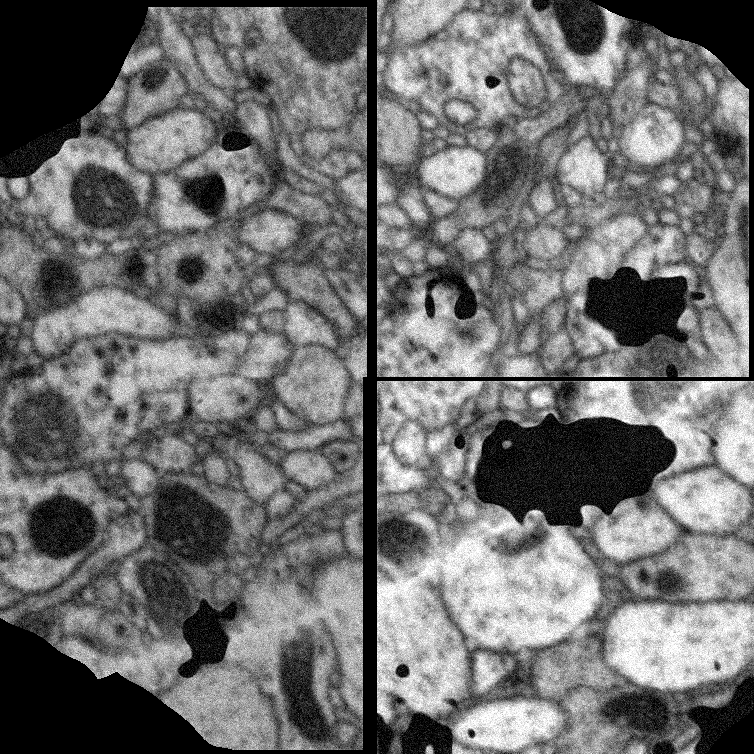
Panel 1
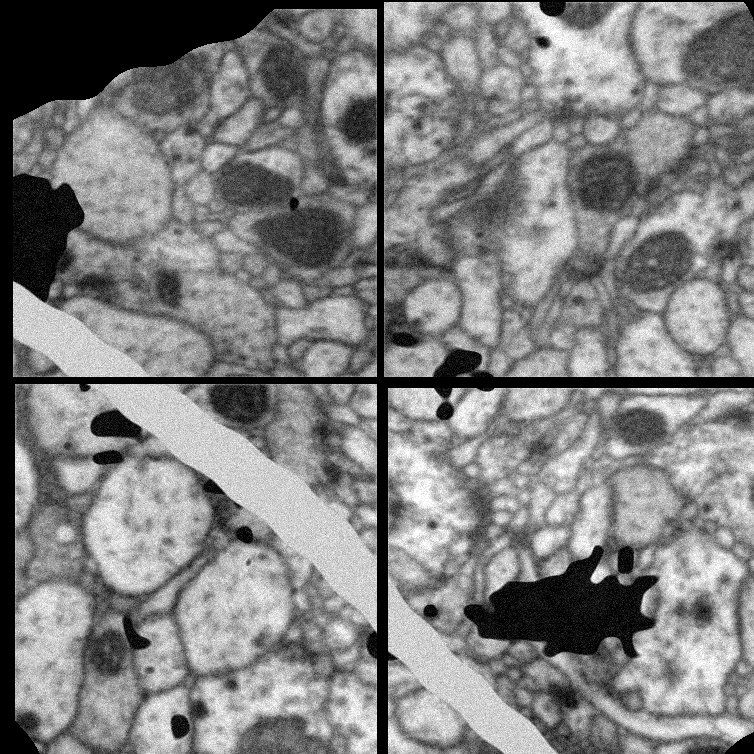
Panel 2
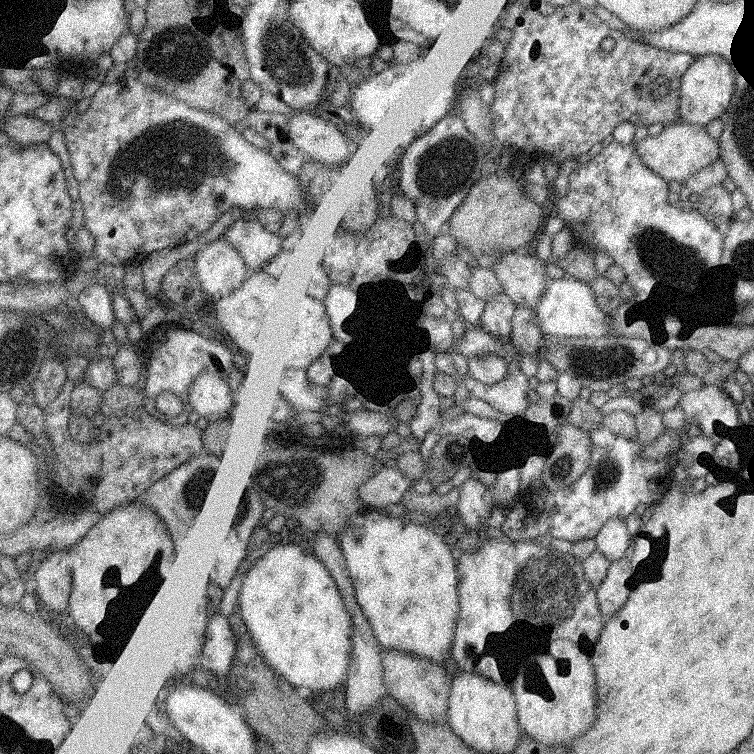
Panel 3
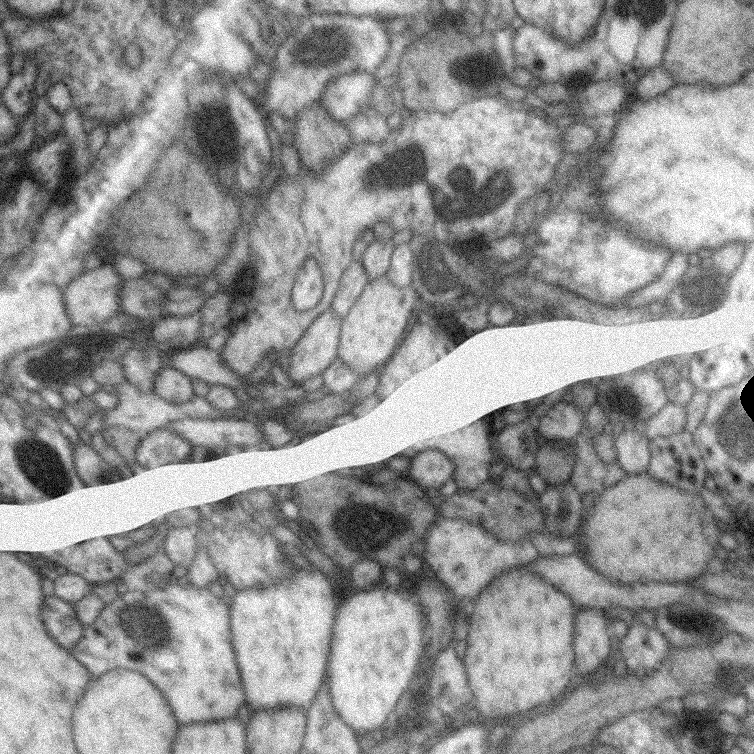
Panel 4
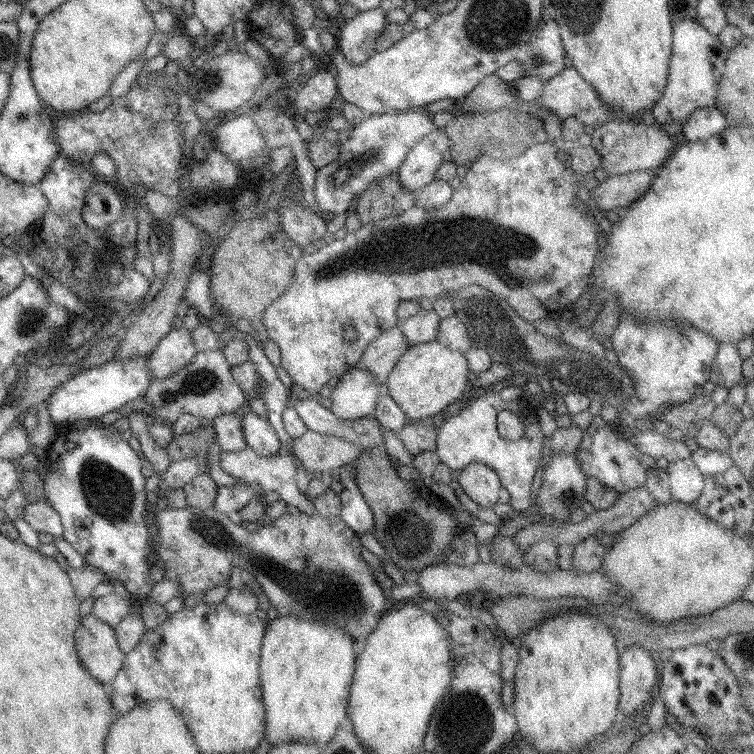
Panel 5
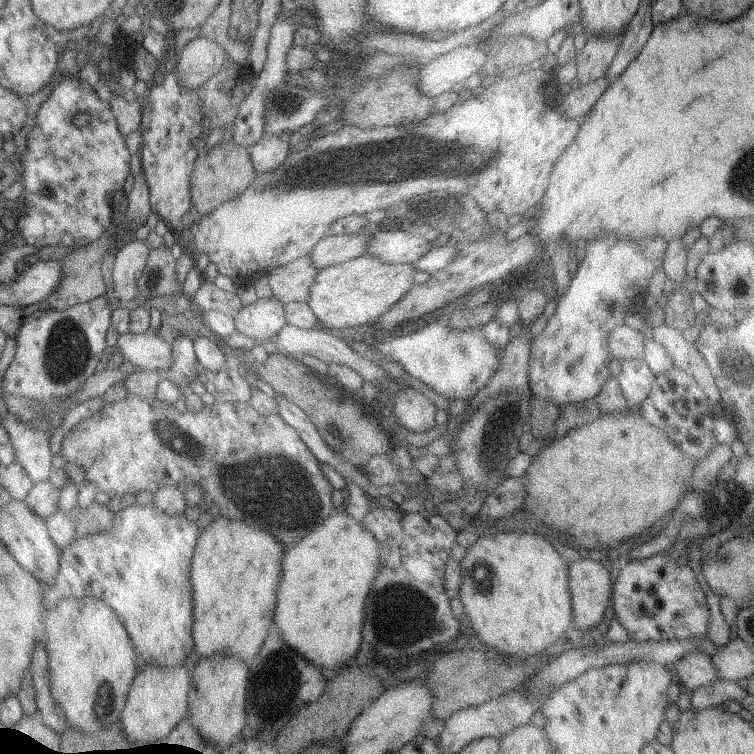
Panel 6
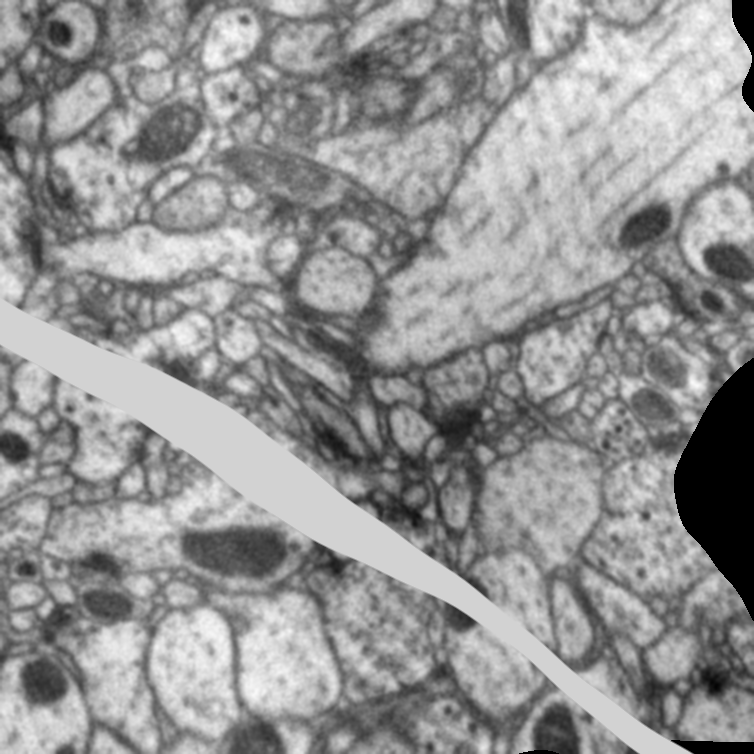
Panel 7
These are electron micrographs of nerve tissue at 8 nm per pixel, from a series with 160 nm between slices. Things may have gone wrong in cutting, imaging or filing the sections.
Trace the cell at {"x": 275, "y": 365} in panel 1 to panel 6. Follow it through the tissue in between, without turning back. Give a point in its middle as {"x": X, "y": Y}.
{"x": 291, "y": 282}

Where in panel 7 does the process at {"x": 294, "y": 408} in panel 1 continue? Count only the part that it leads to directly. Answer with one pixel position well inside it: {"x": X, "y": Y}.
{"x": 335, "y": 283}

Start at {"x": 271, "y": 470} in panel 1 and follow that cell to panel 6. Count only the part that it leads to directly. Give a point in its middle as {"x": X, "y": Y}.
{"x": 459, "y": 364}

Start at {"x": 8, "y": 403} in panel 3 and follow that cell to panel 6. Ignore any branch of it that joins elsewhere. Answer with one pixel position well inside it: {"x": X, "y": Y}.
{"x": 635, "y": 380}

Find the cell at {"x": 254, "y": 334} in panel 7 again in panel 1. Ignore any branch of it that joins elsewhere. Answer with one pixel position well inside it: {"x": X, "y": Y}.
{"x": 304, "y": 326}

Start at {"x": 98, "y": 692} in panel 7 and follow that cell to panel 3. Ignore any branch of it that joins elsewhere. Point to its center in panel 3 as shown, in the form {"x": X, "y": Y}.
{"x": 515, "y": 598}

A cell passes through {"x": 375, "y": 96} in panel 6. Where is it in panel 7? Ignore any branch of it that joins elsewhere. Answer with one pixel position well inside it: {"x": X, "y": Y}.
{"x": 305, "y": 47}

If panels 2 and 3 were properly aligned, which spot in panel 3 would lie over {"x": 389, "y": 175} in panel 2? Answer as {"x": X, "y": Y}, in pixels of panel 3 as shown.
{"x": 56, "y": 233}

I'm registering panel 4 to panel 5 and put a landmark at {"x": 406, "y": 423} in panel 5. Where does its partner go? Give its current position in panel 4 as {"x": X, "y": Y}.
{"x": 343, "y": 383}

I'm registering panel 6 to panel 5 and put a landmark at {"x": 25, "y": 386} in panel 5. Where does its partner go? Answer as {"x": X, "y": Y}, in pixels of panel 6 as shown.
{"x": 20, "y": 265}

